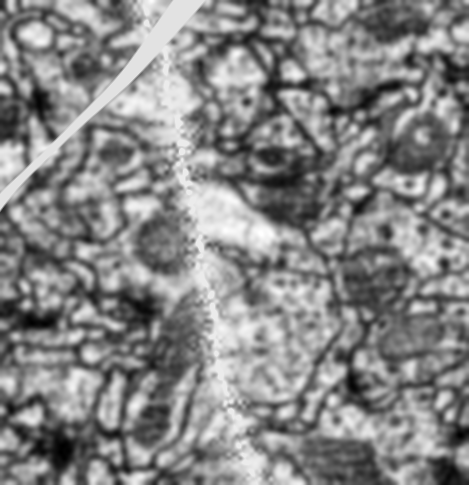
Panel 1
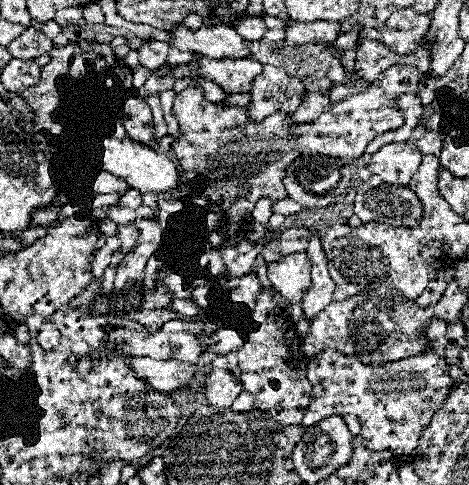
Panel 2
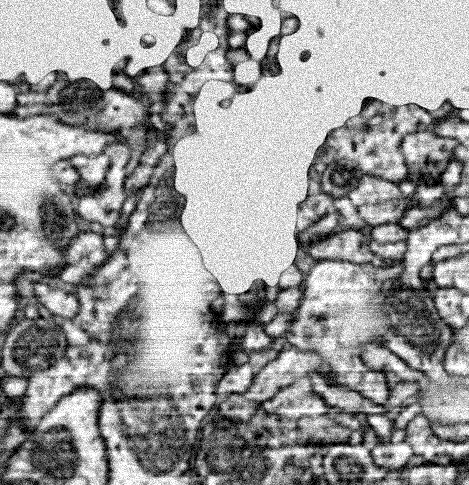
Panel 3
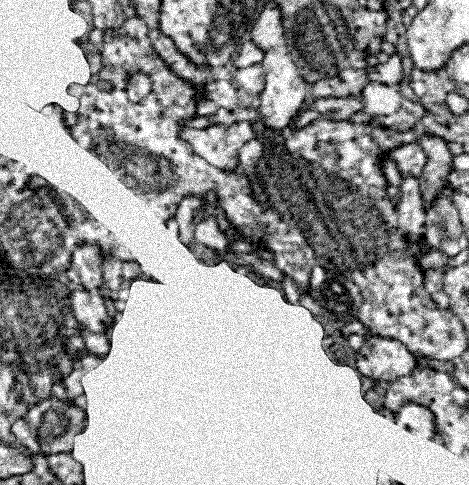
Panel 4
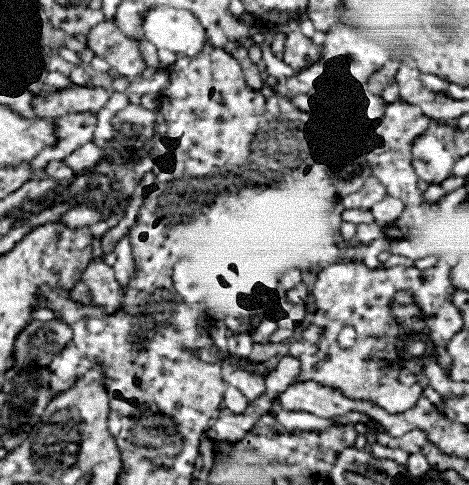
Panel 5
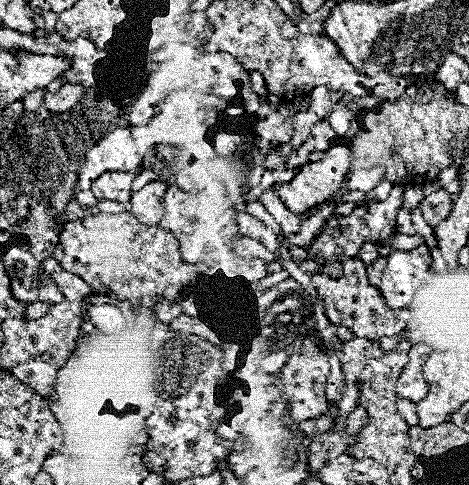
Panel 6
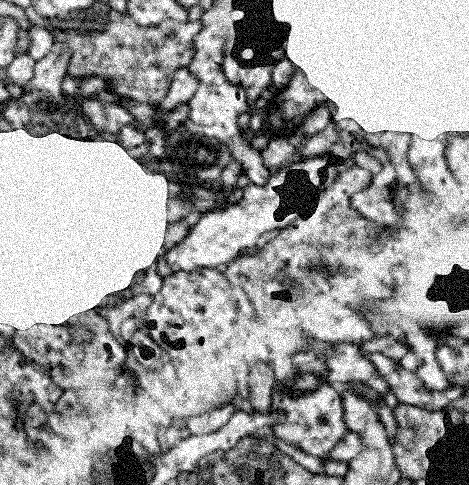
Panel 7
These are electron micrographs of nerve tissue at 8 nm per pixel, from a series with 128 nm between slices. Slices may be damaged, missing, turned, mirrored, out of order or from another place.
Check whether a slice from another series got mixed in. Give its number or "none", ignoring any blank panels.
none

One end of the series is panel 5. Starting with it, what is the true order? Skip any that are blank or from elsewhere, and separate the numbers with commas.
5, 3, 4, 2, 6, 7, 1

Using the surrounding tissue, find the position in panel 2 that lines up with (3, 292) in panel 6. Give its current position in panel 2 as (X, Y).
(340, 456)

